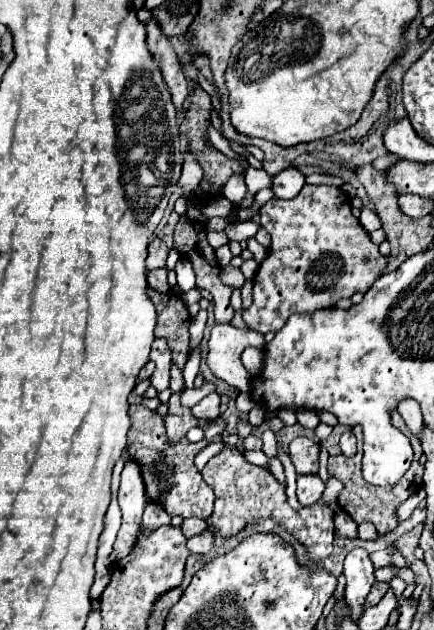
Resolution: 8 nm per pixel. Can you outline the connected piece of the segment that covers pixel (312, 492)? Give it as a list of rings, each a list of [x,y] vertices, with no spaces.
[[[319,475],[297,477],[297,497],[303,505],[313,505],[321,497],[323,489],[325,489],[325,485]]]

